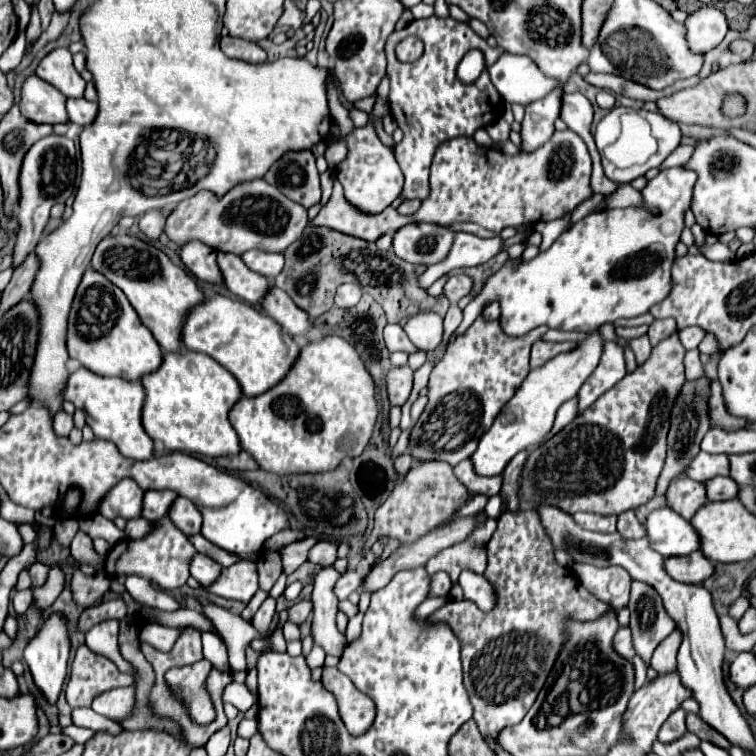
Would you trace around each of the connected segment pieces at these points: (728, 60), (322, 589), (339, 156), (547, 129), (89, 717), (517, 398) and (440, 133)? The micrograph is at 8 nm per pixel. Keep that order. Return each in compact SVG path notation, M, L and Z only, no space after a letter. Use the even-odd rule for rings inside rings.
M730 29L721 44L704 55L703 66L699 73L702 79L708 77L711 74L712 66L715 63L720 66L720 69L737 64L732 63L734 55L732 55L731 51L729 50L729 44L731 44L731 42L732 30Z
M327 566L327 568L321 568L321 572L317 574L315 578L315 584L313 584L313 638L315 638L315 644L319 644L327 654L331 656L341 656L345 646L347 646L347 640L345 636L337 630L335 626L335 614L337 614L337 596L333 592L337 580L339 580L339 572L333 568L333 566Z
M344 140L337 141L327 146L325 158L330 168L335 168L343 161L348 153L348 149Z
M553 90L553 94L525 106L525 118L521 122L521 152L533 152L553 136L553 122L561 110L561 94L563 90Z
M73 708L71 720L75 726L83 726L89 730L109 730L111 734L119 734L123 730L117 722L111 722L105 716L95 714L91 708Z
M593 330L585 340L577 342L577 346L571 352L561 352L561 354L553 356L551 360L547 360L543 366L533 368L527 374L527 378L523 380L523 384L519 386L519 390L515 392L511 402L501 410L501 414L495 418L493 426L479 440L479 446L471 456L475 474L479 474L479 476L501 474L517 452L521 452L529 446L537 446L549 434L557 408L563 402L575 398L577 390L583 386L585 378L589 378L589 374L597 368L597 362L603 352L603 344L605 342L599 336L599 330Z
M431 16L425 20L413 20L403 30L395 30L385 44L389 52L389 102L391 114L403 130L403 140L395 146L395 158L403 170L405 186L403 198L425 200L430 192L429 174L433 152L441 142L455 136L473 136L475 130L485 128L489 122L497 120L499 104L503 102L495 86L489 80L489 72L483 70L473 84L465 84L457 78L457 66L469 50L481 50L487 68L497 60L501 48L491 48L481 36L477 36L471 26L457 22L453 18ZM407 36L417 36L425 44L425 52L419 60L405 64L395 58L395 46Z

